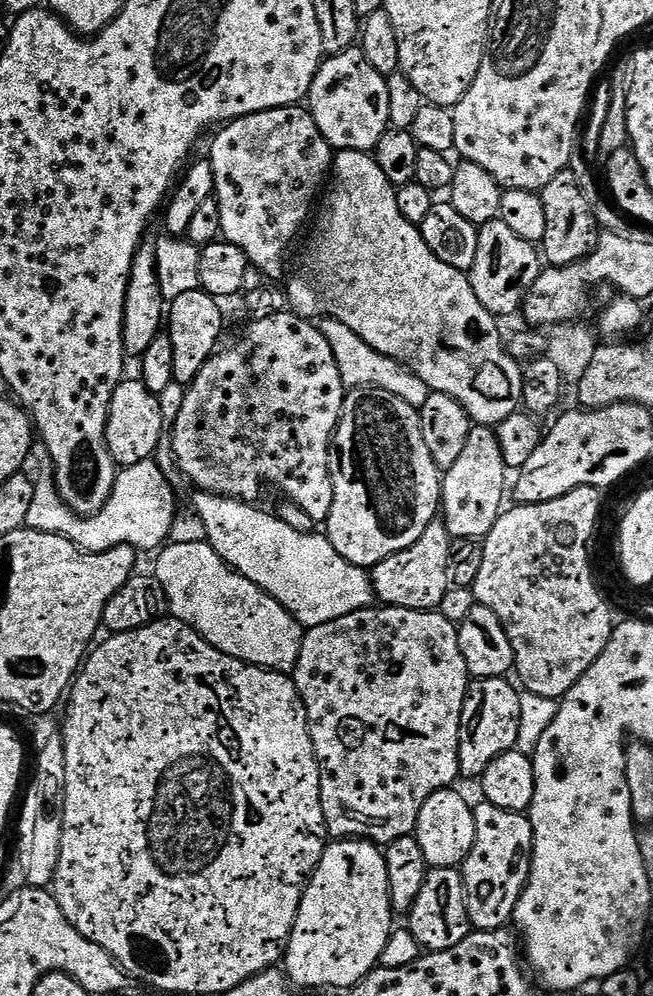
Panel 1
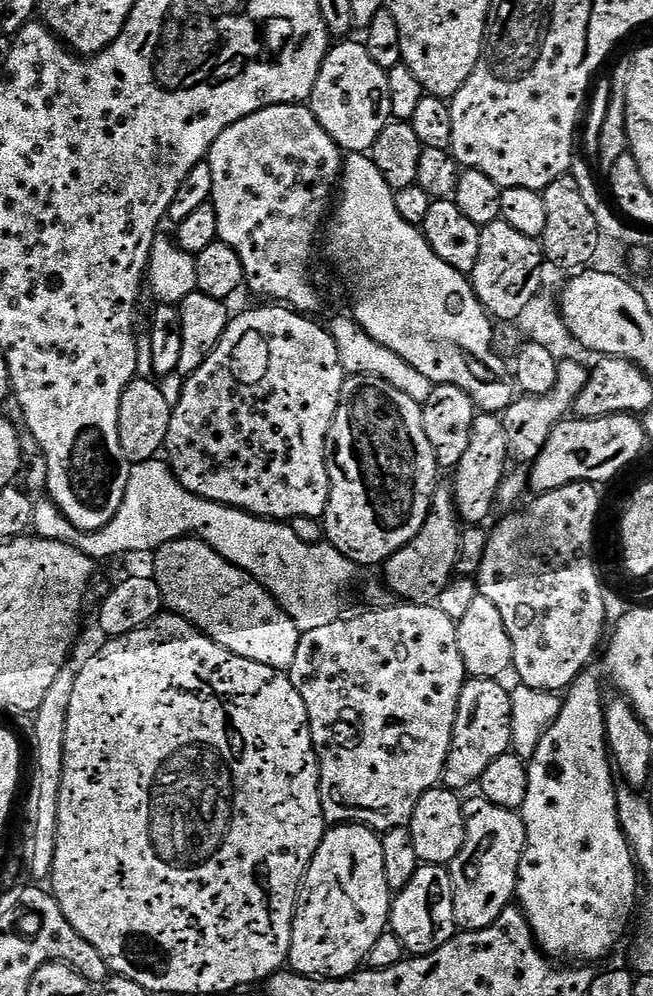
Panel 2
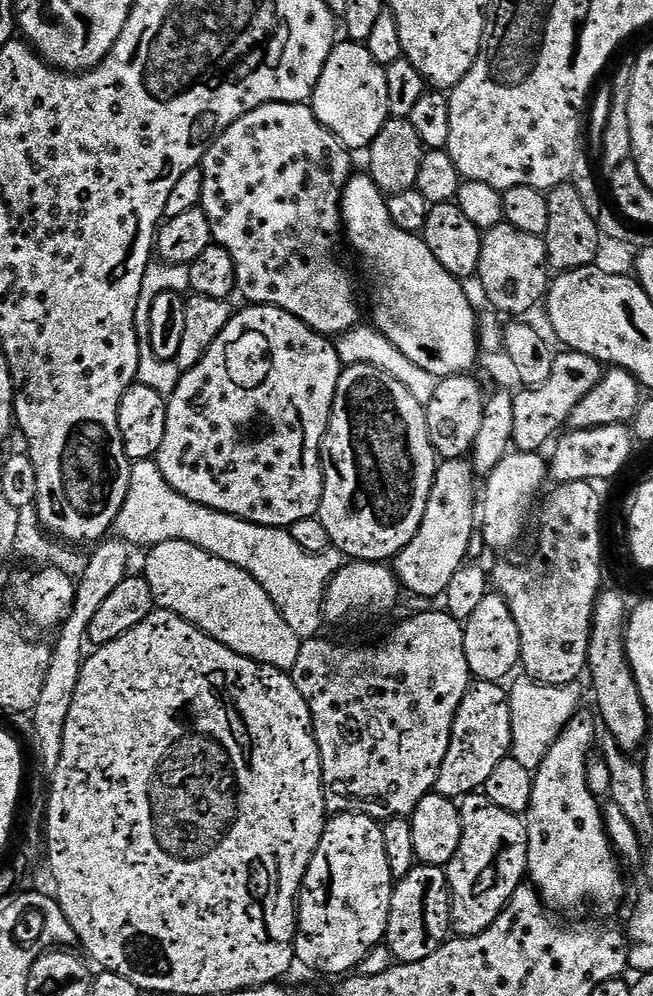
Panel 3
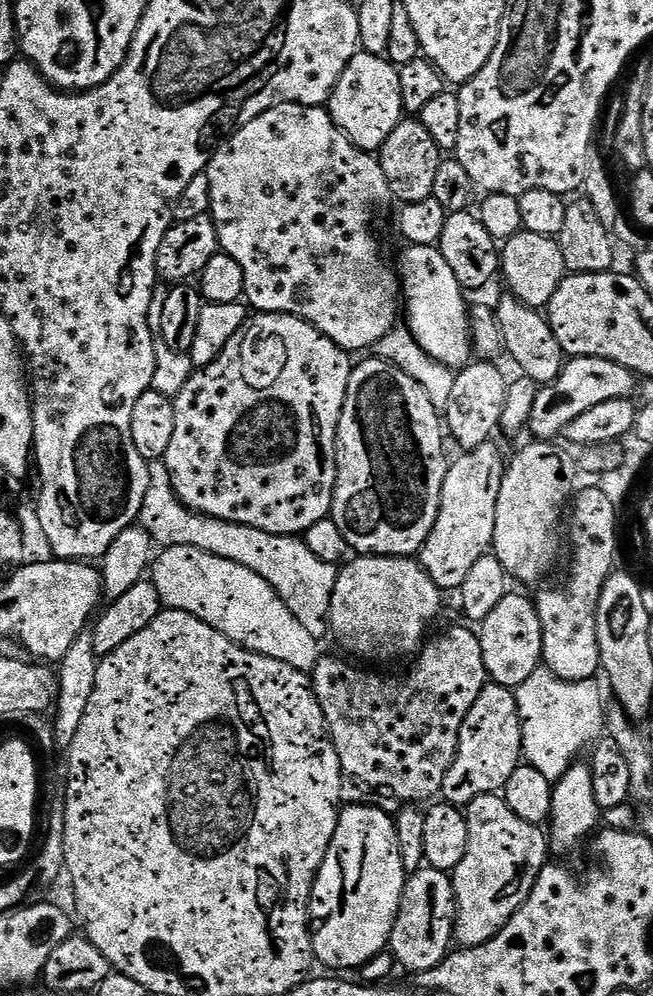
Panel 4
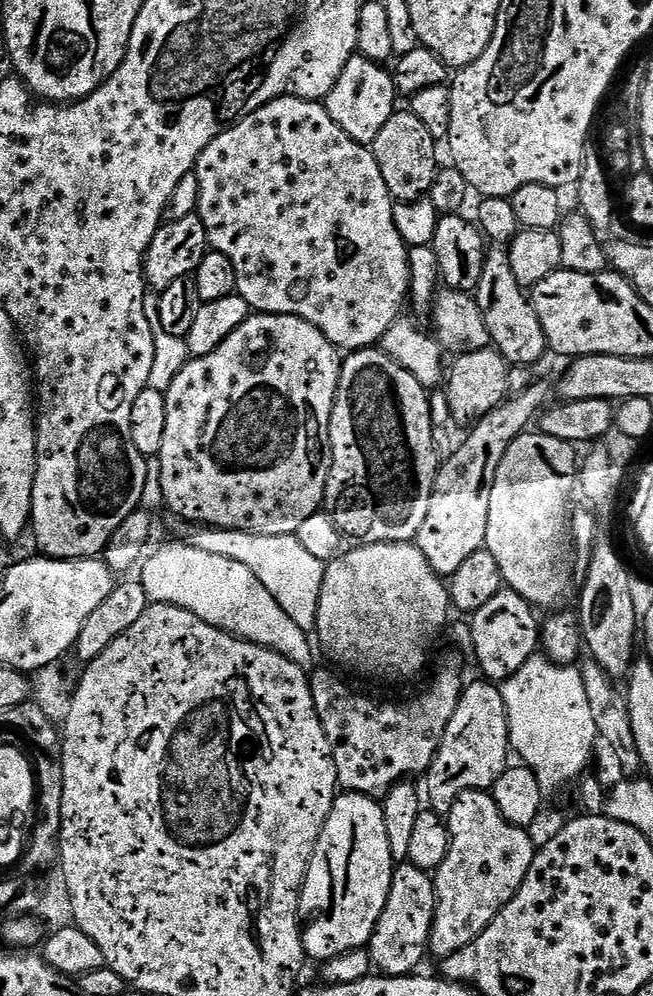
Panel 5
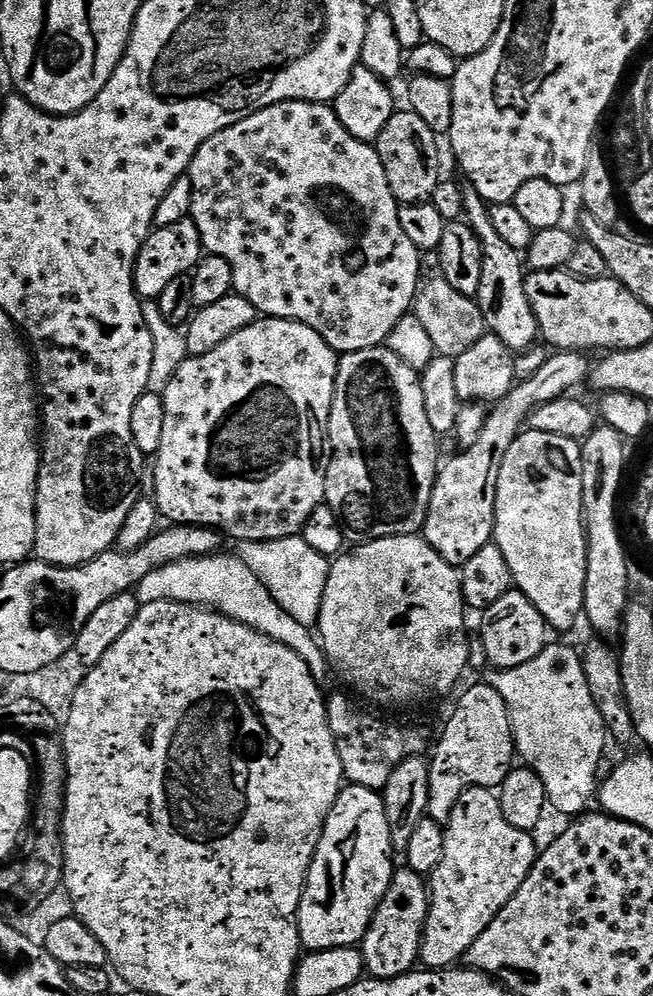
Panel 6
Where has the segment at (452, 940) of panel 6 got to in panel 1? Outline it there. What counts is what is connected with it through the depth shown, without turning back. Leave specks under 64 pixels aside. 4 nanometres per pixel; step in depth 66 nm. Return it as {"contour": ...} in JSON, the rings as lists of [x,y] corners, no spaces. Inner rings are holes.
{"contour":[[[487,802],[477,803],[472,809],[474,814],[474,846],[464,859],[464,897],[468,911],[468,923],[481,932],[494,932],[505,927],[513,919],[520,891],[528,882],[528,865],[532,862],[532,821],[523,812],[502,810]]]}

